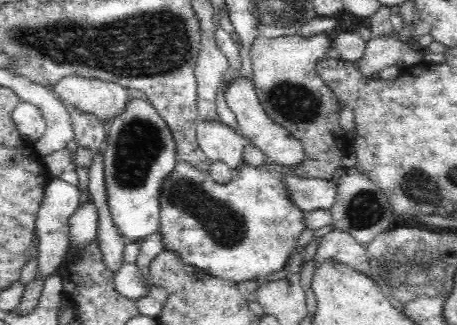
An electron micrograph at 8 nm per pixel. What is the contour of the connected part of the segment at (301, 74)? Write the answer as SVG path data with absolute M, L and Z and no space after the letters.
M323 34L309 38L303 38L299 35L275 37L275 39L259 37L253 40L249 51L253 70L252 82L265 113L273 123L286 129L289 134L302 143L303 161L301 165L291 170L291 173L303 178L325 179L327 181L333 180L333 173L342 166L341 155L346 153L349 143L345 130L339 124L341 107L339 107L337 96L334 95L330 87L327 87L315 69L318 62L327 58L331 46L333 46L331 40Z

